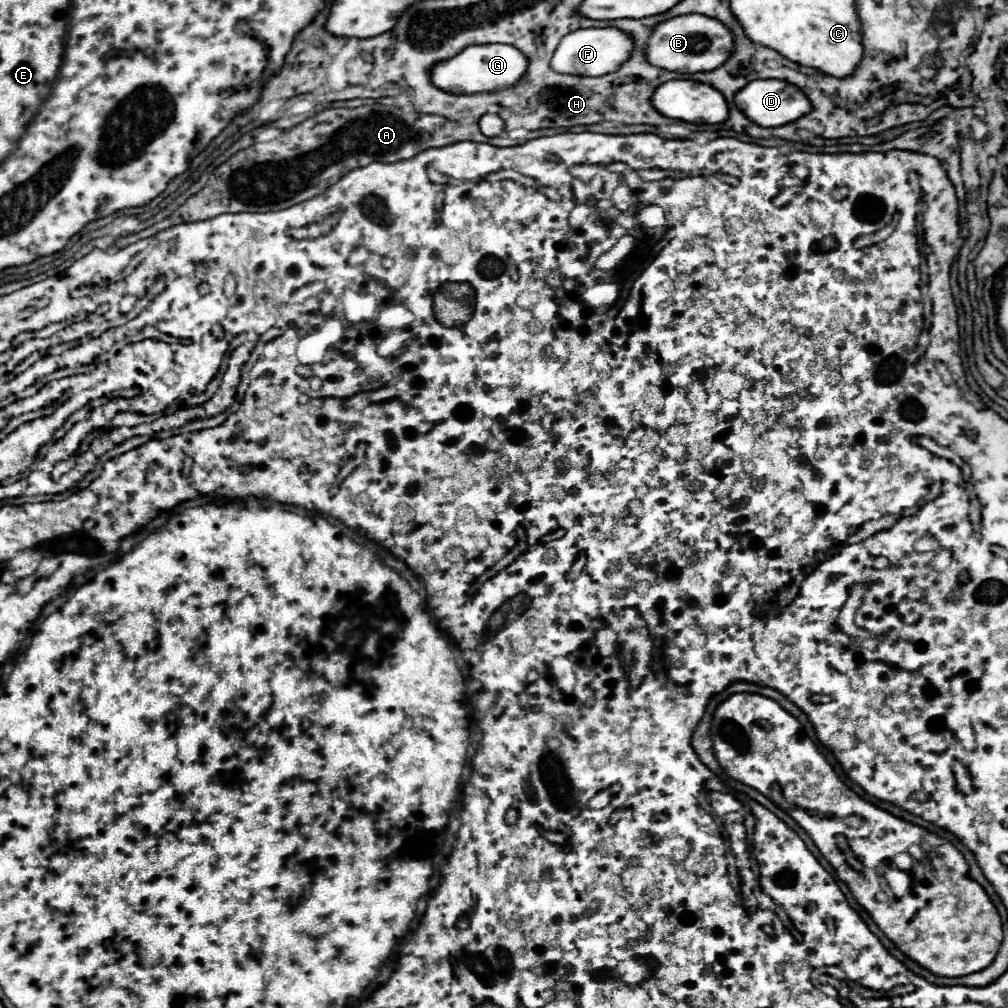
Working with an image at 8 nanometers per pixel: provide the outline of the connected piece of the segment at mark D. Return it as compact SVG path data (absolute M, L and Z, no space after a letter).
M756 79L744 87L744 91L736 93L736 105L740 111L760 127L782 127L794 123L796 119L808 115L812 111L810 99L792 83L778 81L778 79Z

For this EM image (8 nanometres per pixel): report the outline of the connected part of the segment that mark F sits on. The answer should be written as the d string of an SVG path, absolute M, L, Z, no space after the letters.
M616 27L578 29L574 33L568 33L560 41L552 57L552 69L558 73L570 73L580 77L602 77L618 71L632 57L632 51L634 51L634 39Z

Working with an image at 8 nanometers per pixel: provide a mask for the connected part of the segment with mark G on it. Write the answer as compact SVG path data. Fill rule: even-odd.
M502 43L472 45L452 59L444 63L436 63L436 67L432 67L432 83L438 89L454 95L496 93L516 85L526 75L526 71L528 71L528 57L512 45L502 45Z

